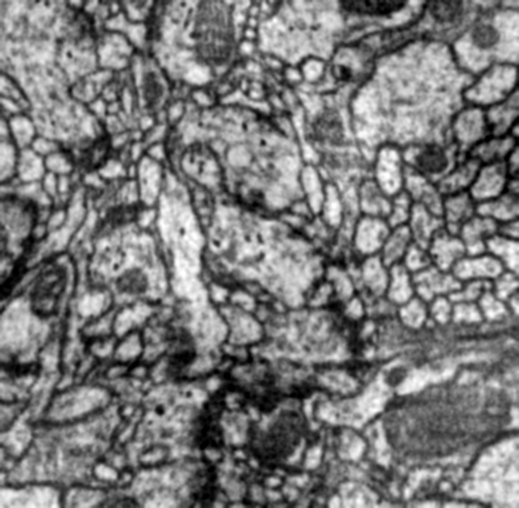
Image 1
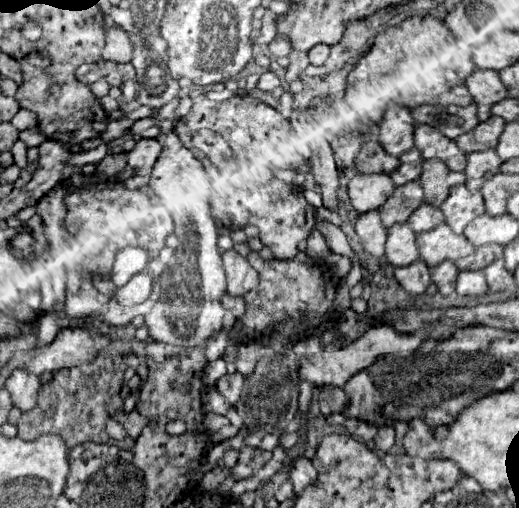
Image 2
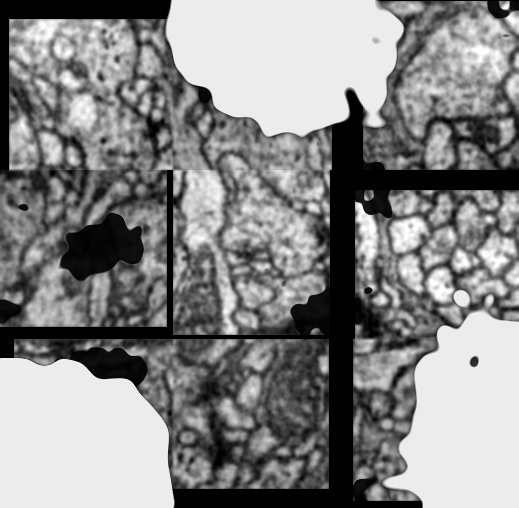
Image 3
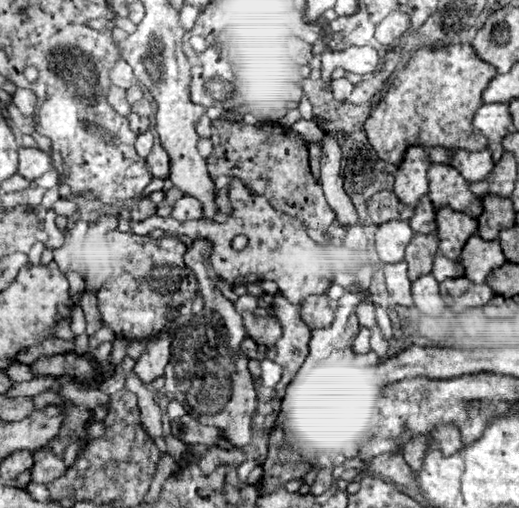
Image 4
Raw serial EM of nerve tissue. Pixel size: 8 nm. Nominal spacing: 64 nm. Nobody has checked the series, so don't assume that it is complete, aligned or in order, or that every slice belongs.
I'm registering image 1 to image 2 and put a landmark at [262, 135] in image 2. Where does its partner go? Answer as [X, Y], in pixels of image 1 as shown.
[265, 155]

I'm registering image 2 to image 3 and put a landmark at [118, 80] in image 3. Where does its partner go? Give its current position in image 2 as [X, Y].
[81, 61]

